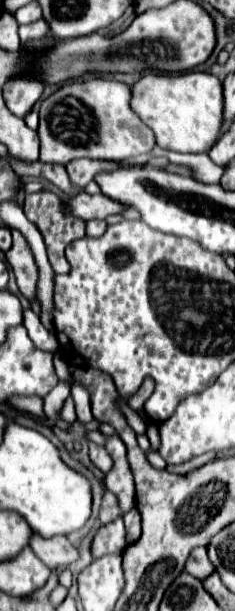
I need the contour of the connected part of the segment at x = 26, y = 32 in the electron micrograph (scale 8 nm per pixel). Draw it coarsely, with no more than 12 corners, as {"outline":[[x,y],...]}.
{"outline":[[46,19],[20,25],[20,41],[42,39],[50,33]]}

